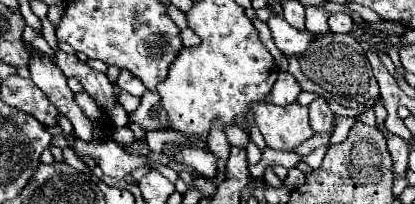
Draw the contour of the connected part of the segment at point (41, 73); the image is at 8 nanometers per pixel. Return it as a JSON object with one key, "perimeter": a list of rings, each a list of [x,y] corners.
{"perimeter":[[[29,47],[29,73],[31,81],[49,97],[49,101],[59,107],[59,111],[73,123],[75,137],[83,141],[93,141],[93,127],[91,121],[79,111],[79,105],[73,99],[73,91],[67,85],[67,77],[59,67],[45,55],[43,51],[35,51]]]}

